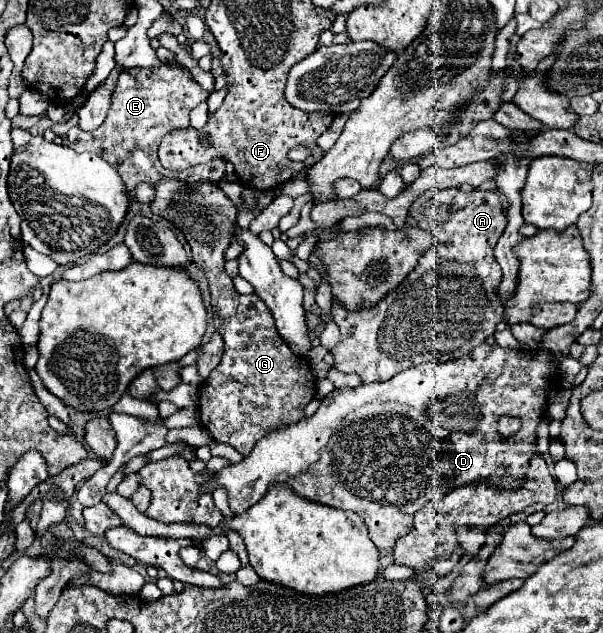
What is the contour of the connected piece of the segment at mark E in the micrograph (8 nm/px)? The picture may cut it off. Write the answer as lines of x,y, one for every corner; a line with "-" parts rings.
160,64
156,68
144,68
144,70
140,68
124,70
118,76
118,84
112,96
112,106
108,110
104,124
94,132
84,132
78,126
70,128
68,146
76,152
100,154
106,162
110,162
118,170
122,182
130,192
136,188
138,182
156,184
162,178
176,178
188,184
194,184
198,180
220,182
224,178
224,168
226,168
224,160
198,164
184,172
166,170
158,162
158,146
162,136
174,128
186,128
190,124
188,118
190,110
206,101
209,95
209,92
203,90
188,76
186,68
180,68
176,64

